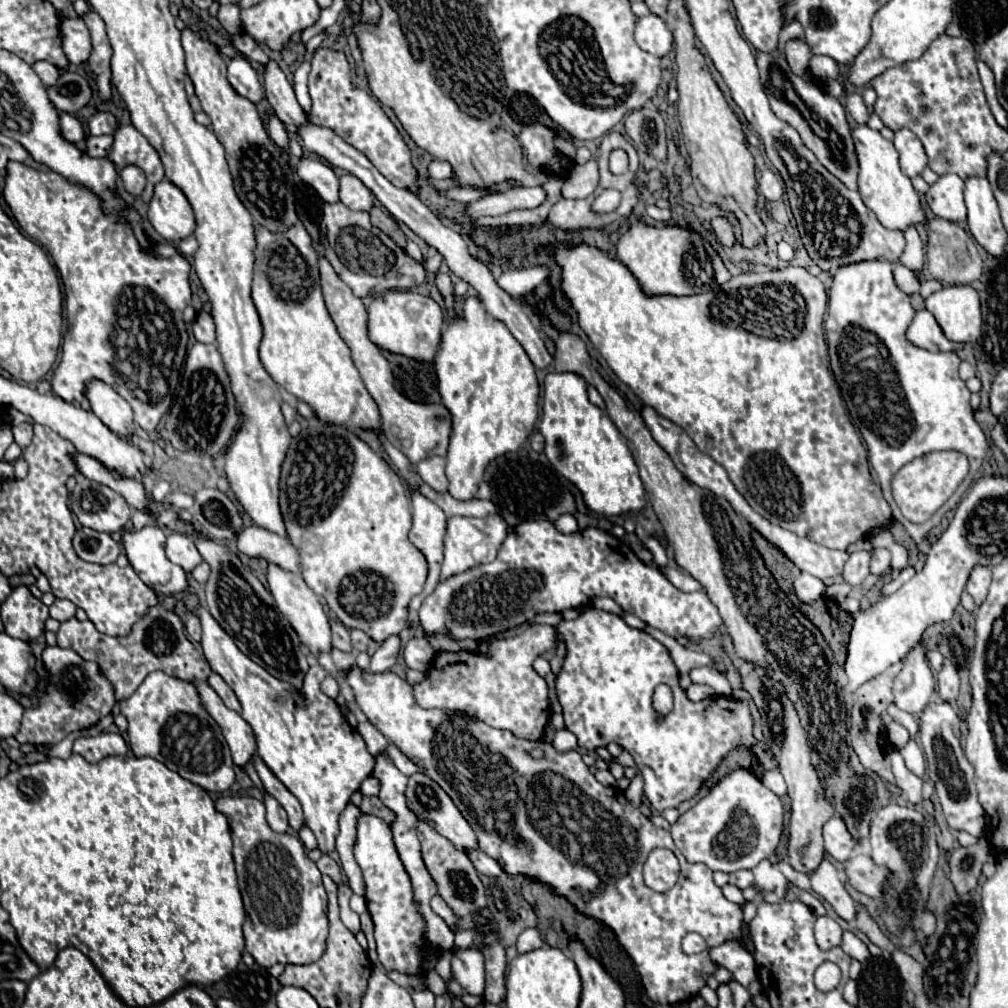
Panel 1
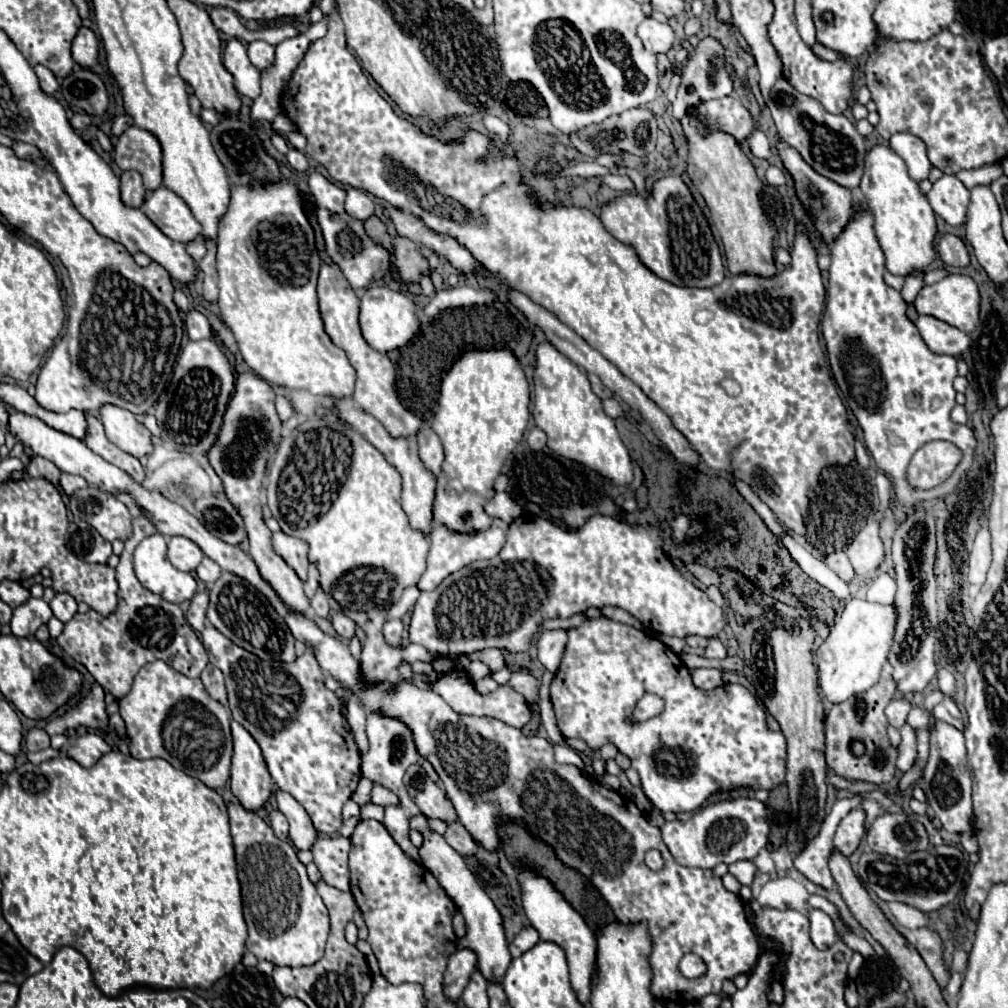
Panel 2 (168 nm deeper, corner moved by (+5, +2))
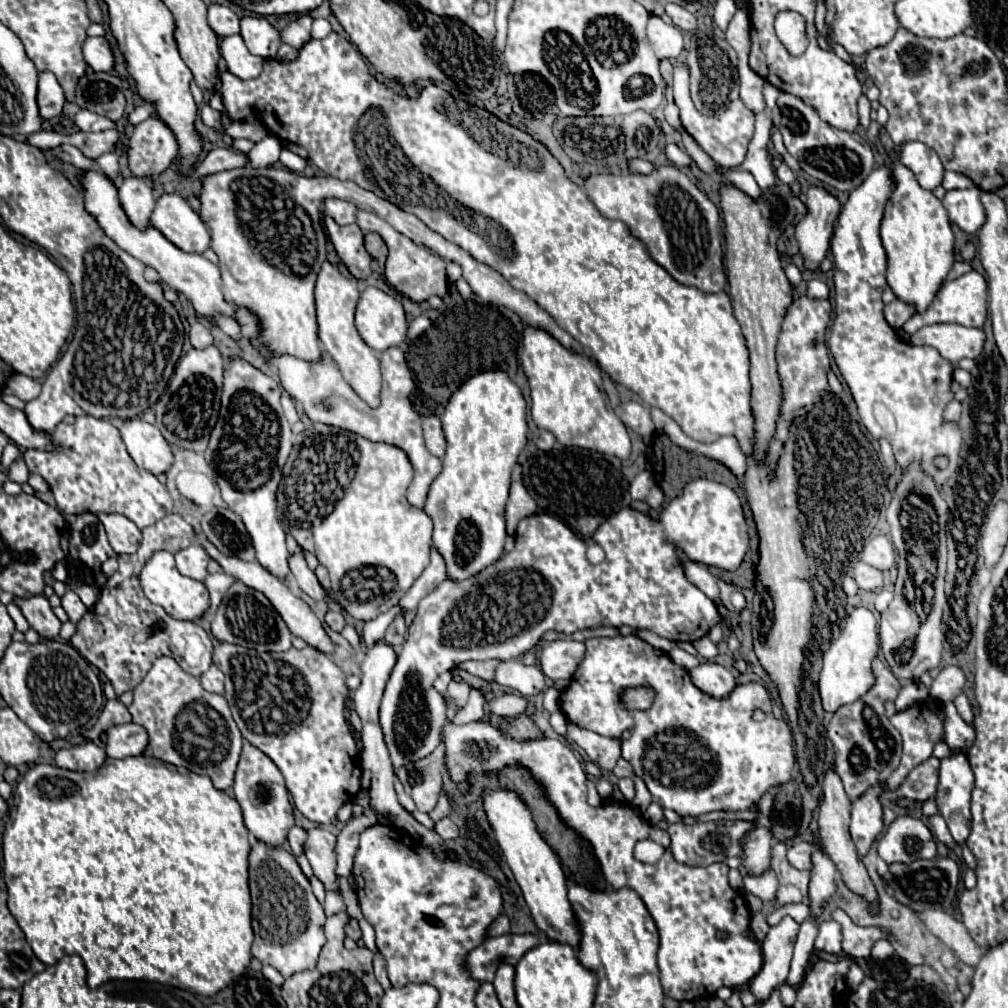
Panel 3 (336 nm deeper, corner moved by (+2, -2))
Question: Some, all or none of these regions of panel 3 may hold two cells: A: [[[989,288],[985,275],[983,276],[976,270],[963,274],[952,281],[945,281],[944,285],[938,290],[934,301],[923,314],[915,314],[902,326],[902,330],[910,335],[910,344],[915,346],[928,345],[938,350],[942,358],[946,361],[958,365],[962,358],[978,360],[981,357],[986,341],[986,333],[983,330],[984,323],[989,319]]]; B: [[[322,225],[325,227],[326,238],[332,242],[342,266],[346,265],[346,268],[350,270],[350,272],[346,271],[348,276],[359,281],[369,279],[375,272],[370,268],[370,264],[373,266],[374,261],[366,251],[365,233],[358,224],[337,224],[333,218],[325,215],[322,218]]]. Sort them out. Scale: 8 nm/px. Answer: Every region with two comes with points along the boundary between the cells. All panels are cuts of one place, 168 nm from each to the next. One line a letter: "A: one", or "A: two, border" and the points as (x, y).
A: two, border (982, 328), (954, 322), (937, 322), (923, 325), (910, 335)
B: one

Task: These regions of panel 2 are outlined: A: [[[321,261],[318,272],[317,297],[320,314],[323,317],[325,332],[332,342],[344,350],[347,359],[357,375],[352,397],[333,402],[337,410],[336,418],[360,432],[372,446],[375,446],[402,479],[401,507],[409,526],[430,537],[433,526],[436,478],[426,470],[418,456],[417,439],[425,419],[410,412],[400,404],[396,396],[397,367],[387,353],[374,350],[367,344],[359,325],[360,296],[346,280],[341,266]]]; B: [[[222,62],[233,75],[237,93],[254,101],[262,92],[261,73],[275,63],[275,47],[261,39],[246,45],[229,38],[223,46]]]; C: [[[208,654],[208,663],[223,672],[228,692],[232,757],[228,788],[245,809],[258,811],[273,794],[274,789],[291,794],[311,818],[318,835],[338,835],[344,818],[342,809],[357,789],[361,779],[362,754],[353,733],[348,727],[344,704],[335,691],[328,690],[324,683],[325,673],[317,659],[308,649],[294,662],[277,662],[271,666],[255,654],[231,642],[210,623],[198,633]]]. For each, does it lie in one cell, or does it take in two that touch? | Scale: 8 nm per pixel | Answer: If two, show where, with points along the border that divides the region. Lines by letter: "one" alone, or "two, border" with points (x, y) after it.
A: two, border (352, 397), (351, 399), (362, 410), (370, 413), (377, 419), (393, 437), (415, 437)
B: two, border (247, 45), (248, 59), (260, 73)
C: two, border (231, 719), (237, 721), (254, 739), (275, 787)

